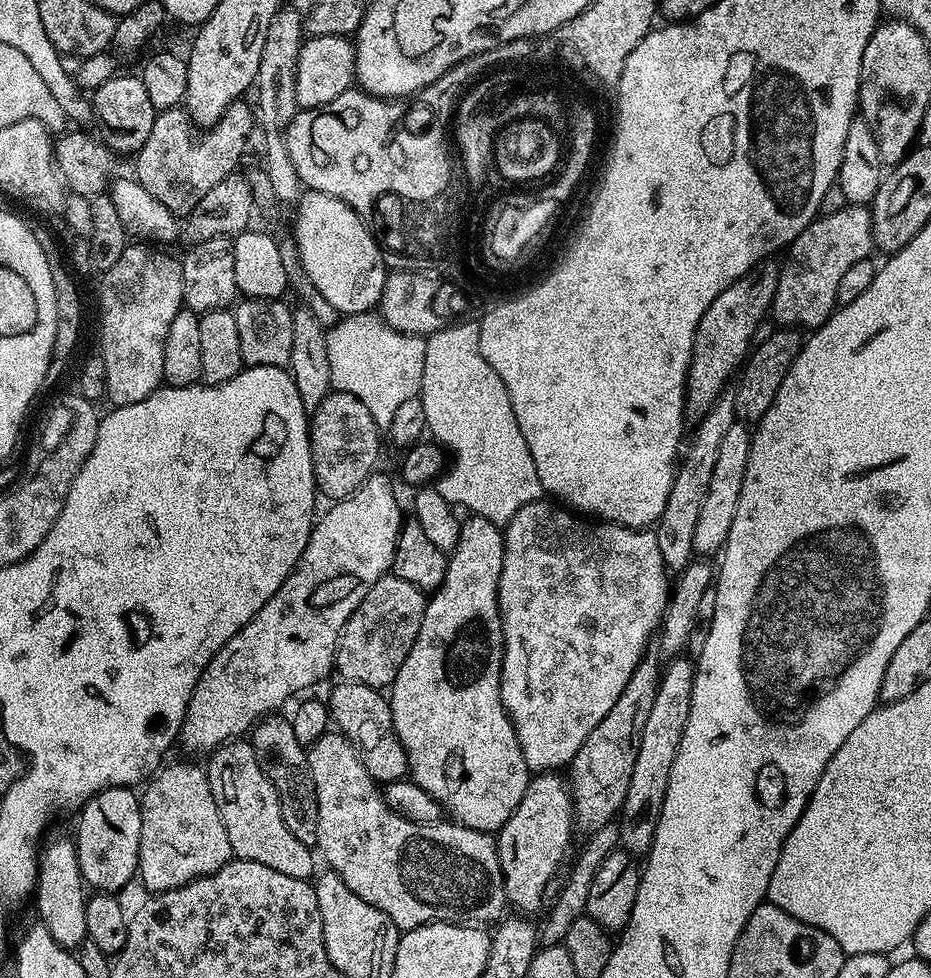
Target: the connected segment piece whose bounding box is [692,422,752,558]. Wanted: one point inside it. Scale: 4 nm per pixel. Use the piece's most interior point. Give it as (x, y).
(711, 534)

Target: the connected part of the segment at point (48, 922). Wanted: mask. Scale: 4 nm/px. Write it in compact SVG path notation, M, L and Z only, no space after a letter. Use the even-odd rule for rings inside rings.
M49 835L43 841L38 857L38 871L36 873L36 886L34 889L34 901L36 900L36 912L39 923L50 930L50 936L54 942L69 950L87 941L86 934L86 902L89 893L80 867L78 866L78 854L76 853L76 841L71 835Z

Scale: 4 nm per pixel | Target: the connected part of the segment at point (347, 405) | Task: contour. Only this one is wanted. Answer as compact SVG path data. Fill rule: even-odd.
M331 391L310 416L310 435L312 437L312 465L316 487L321 497L329 496L329 501L344 500L353 496L377 471L376 459L380 456L380 434L382 428L376 424L370 411L350 393Z

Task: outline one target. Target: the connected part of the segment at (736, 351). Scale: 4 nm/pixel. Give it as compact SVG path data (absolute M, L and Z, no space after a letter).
M775 259L760 260L749 272L742 274L742 278L726 286L726 290L722 290L718 298L710 302L706 314L702 314L702 322L698 322L698 330L694 334L692 361L688 367L686 408L689 413L704 413L725 391L727 384L724 383L737 375L753 347L752 335L760 319L769 315L779 277L780 264Z

